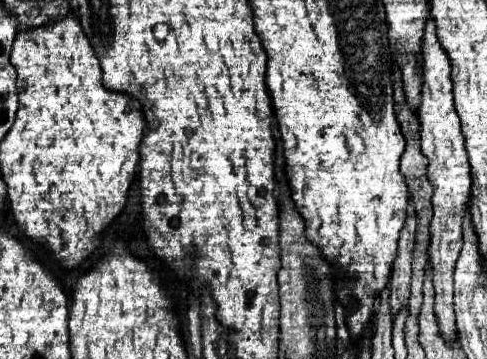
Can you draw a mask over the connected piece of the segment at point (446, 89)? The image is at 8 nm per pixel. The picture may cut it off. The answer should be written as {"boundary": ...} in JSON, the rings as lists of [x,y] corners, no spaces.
{"boundary":[[[432,19],[426,23],[426,35],[422,43],[424,55],[424,87],[422,87],[422,105],[418,109],[420,119],[420,141],[422,153],[428,157],[428,179],[432,181],[432,207],[434,217],[430,223],[430,263],[434,271],[434,313],[446,343],[454,341],[456,321],[454,321],[454,267],[458,253],[462,249],[462,217],[466,215],[466,197],[470,195],[470,165],[468,153],[464,147],[464,135],[460,131],[460,119],[454,109],[452,99],[452,79],[450,79],[450,59],[440,47],[436,37],[436,25]]]}

